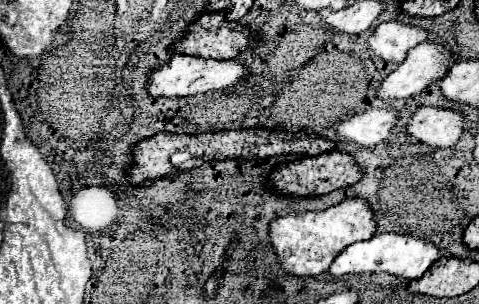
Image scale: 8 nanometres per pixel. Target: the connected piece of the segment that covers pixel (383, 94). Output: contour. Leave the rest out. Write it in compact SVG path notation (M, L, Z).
M423 42L411 48L407 58L379 84L377 98L383 102L405 100L419 94L431 82L441 80L453 64L453 54L441 44Z

